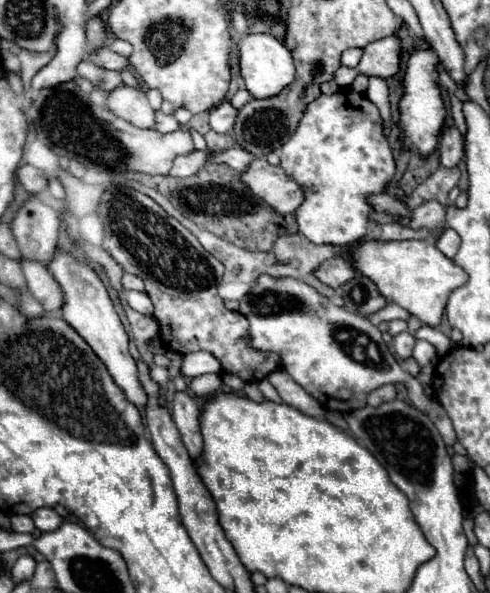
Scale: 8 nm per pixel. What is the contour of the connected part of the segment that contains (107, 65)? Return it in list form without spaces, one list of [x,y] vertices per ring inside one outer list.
[[[104,47],[102,51],[98,53],[88,53],[88,59],[92,63],[96,63],[98,67],[104,67],[104,69],[112,69],[112,71],[122,71],[126,65],[128,65],[128,59],[110,51],[108,47]]]

